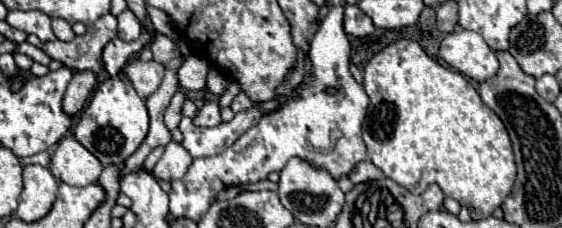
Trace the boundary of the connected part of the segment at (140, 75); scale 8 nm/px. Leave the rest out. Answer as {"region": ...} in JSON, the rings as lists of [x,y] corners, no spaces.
{"region":[[[130,60],[126,64],[126,74],[132,82],[132,86],[136,88],[136,92],[146,98],[150,96],[162,82],[164,78],[164,66],[158,62],[142,62],[142,60]]]}

